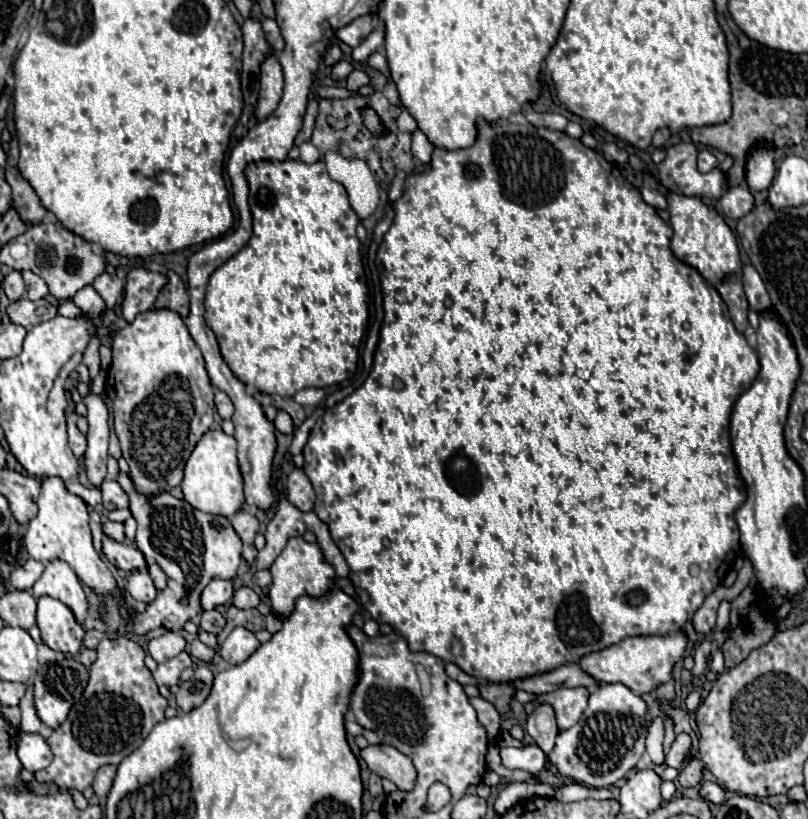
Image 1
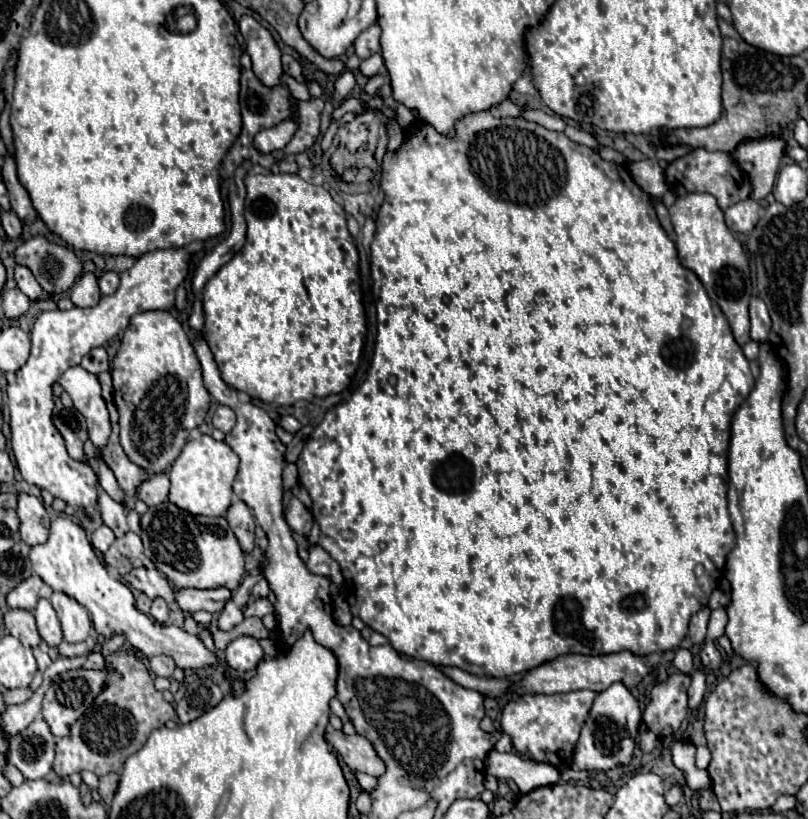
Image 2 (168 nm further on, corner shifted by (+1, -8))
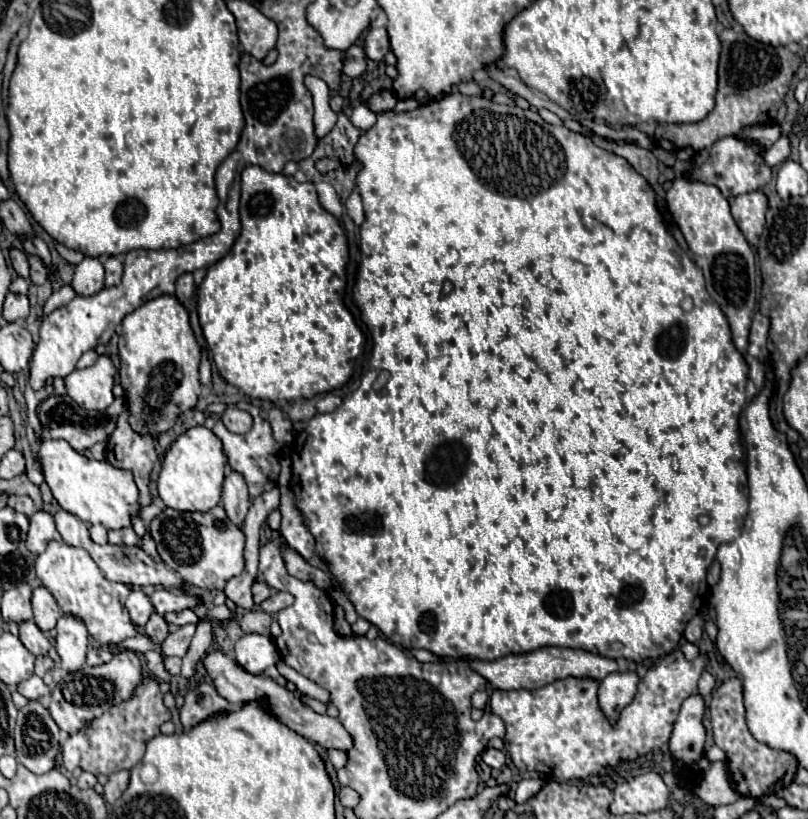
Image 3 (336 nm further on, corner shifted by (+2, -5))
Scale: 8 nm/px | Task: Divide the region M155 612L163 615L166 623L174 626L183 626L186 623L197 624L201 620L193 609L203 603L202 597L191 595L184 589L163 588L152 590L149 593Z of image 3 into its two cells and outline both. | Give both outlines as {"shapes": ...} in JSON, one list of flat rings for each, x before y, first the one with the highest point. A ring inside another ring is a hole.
{"shapes":[[[163,588,152,590,149,593,152,605,154,605,155,612,160,615,169,612,181,612,184,610,193,610,203,603,202,597,198,595,191,595,185,592,184,589,169,589]],[[184,610,181,612,169,612,163,614,164,621,174,626,183,626,186,623,197,624,201,620,192,610]]]}

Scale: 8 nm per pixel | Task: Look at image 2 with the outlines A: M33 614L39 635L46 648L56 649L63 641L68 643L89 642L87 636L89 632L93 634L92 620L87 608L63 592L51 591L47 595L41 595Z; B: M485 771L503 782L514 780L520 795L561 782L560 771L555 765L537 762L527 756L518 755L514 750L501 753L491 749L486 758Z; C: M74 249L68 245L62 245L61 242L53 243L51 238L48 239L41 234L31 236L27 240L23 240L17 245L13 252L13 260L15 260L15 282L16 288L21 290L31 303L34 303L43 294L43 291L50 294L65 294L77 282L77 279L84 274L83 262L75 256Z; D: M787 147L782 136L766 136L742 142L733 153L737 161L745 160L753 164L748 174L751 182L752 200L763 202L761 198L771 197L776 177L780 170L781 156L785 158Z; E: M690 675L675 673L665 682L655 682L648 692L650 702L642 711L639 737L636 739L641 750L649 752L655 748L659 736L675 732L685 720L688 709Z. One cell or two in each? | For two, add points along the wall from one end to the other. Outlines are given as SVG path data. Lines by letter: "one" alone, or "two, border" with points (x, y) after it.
A: two, border (47, 595), (47, 599), (60, 623), (64, 640)
B: one
C: two, border (17, 265), (24, 265), (44, 290)
D: one
E: one

